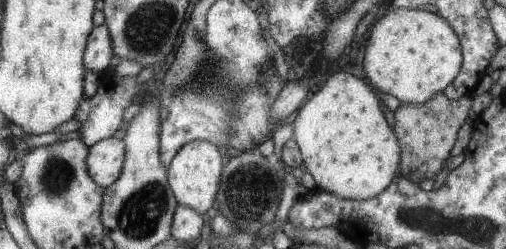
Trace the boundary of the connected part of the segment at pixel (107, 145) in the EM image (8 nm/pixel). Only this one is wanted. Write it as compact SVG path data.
M105 138L88 148L87 174L98 187L105 190L117 180L124 160L123 142Z

